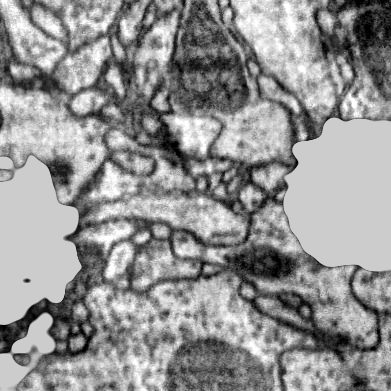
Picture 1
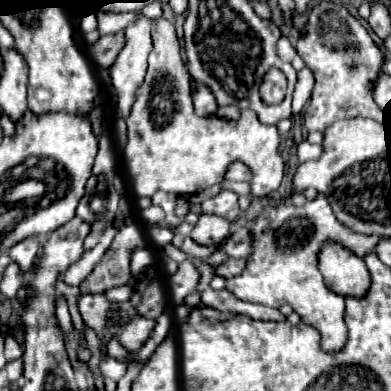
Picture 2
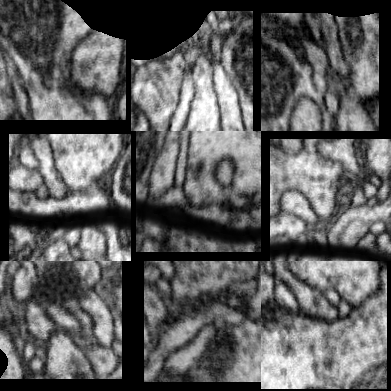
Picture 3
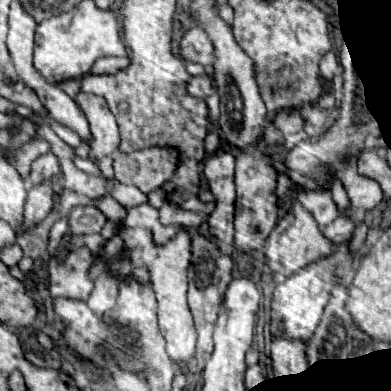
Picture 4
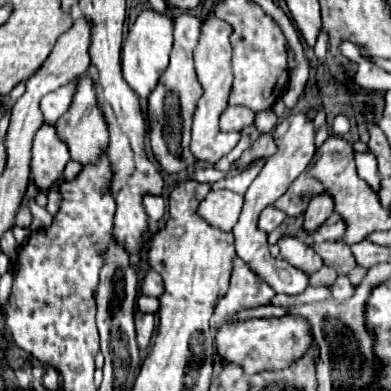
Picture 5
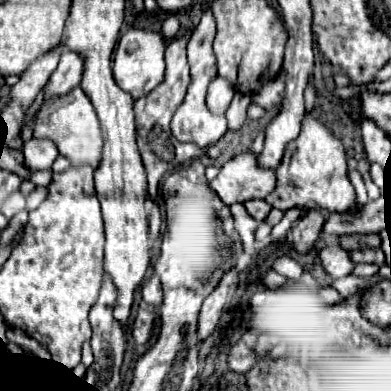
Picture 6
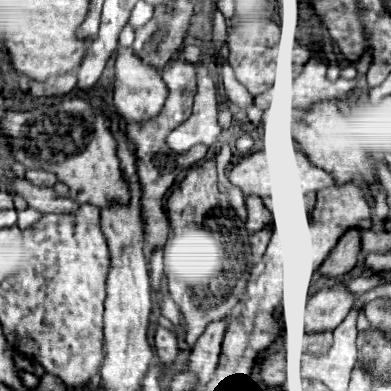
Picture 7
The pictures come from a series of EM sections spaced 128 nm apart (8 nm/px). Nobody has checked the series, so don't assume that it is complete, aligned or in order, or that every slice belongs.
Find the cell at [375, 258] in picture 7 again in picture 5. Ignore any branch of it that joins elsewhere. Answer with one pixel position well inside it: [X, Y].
[336, 253]

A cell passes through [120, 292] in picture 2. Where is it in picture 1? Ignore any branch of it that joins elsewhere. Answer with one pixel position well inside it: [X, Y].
[120, 262]

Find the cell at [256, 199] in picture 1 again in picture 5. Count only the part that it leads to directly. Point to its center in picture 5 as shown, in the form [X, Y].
[248, 292]

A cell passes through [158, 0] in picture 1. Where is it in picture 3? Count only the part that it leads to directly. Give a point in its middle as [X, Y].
[157, 87]

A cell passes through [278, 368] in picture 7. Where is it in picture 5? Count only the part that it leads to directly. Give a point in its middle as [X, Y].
[233, 384]

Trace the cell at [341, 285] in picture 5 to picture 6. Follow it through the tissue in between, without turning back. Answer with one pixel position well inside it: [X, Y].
[346, 287]

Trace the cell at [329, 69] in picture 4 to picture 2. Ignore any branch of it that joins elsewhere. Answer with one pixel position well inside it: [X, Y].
[13, 280]

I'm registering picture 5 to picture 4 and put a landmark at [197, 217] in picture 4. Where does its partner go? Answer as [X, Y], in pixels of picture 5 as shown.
[172, 161]

